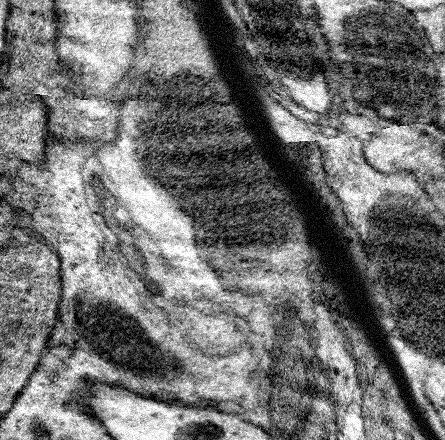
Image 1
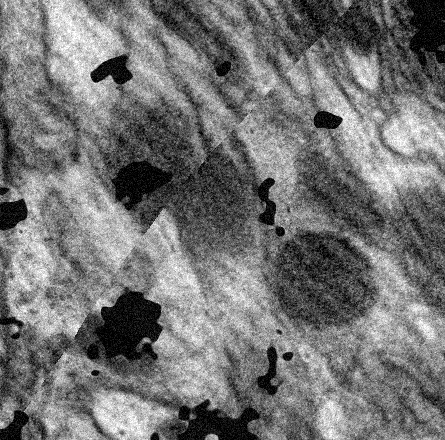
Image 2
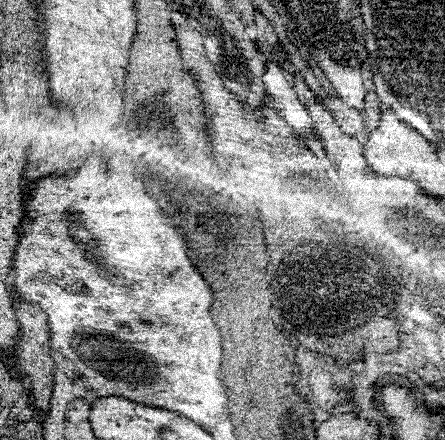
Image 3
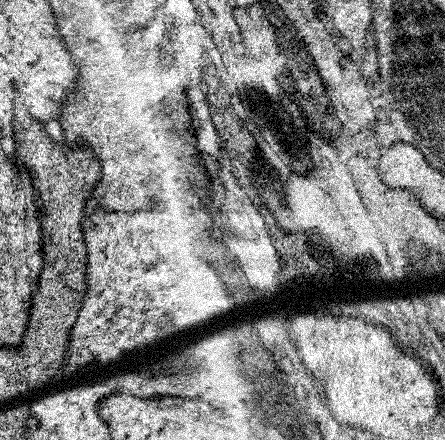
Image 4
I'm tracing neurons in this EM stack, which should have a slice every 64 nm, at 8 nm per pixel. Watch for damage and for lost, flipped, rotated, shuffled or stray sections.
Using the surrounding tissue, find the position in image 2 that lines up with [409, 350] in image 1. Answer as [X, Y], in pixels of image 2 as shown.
[433, 314]

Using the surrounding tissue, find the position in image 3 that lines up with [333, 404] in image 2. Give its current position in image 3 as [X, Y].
[336, 421]

